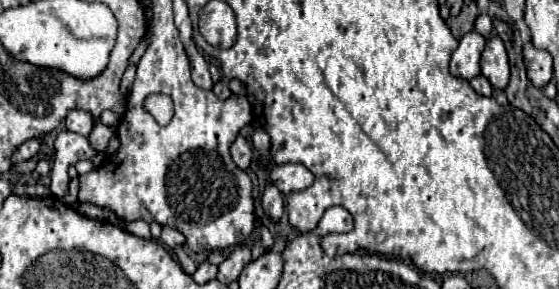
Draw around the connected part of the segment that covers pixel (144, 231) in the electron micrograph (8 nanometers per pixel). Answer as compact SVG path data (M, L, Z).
M133 221L133 223L125 223L127 231L141 237L141 239L151 239L151 229L145 221Z

